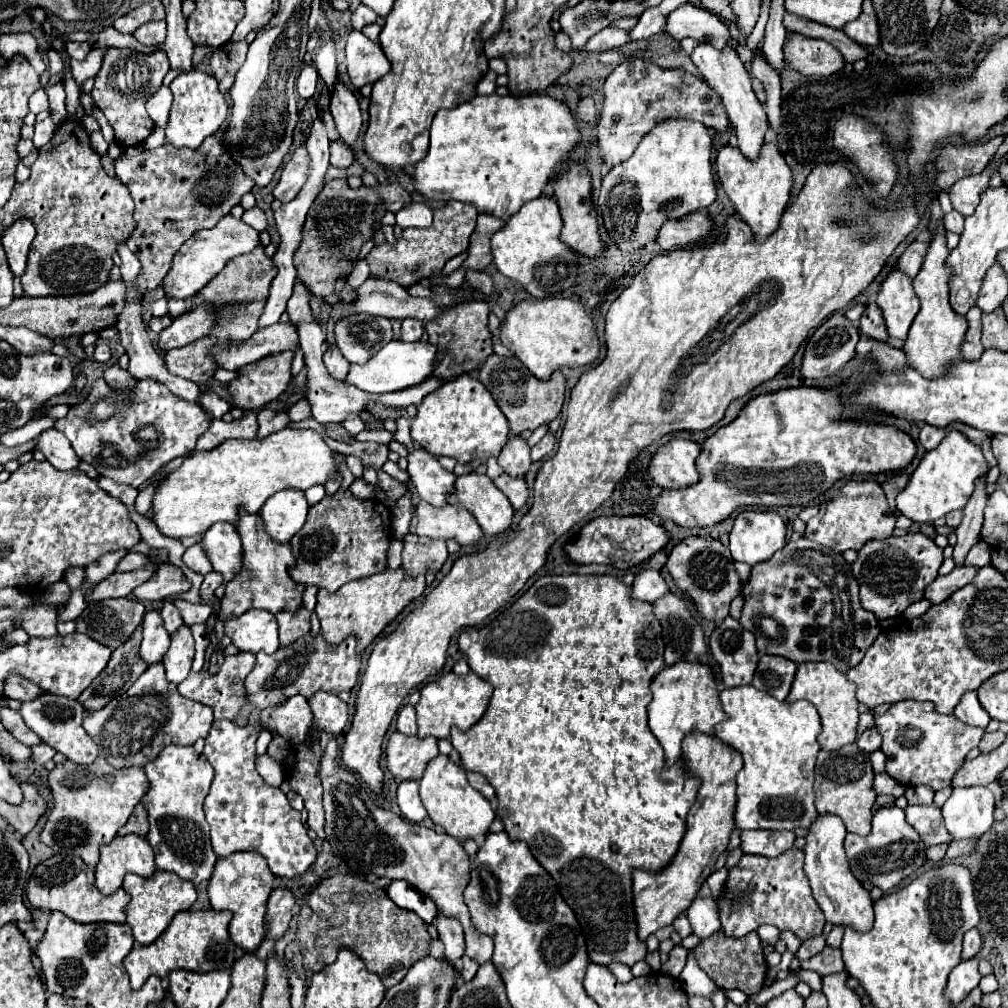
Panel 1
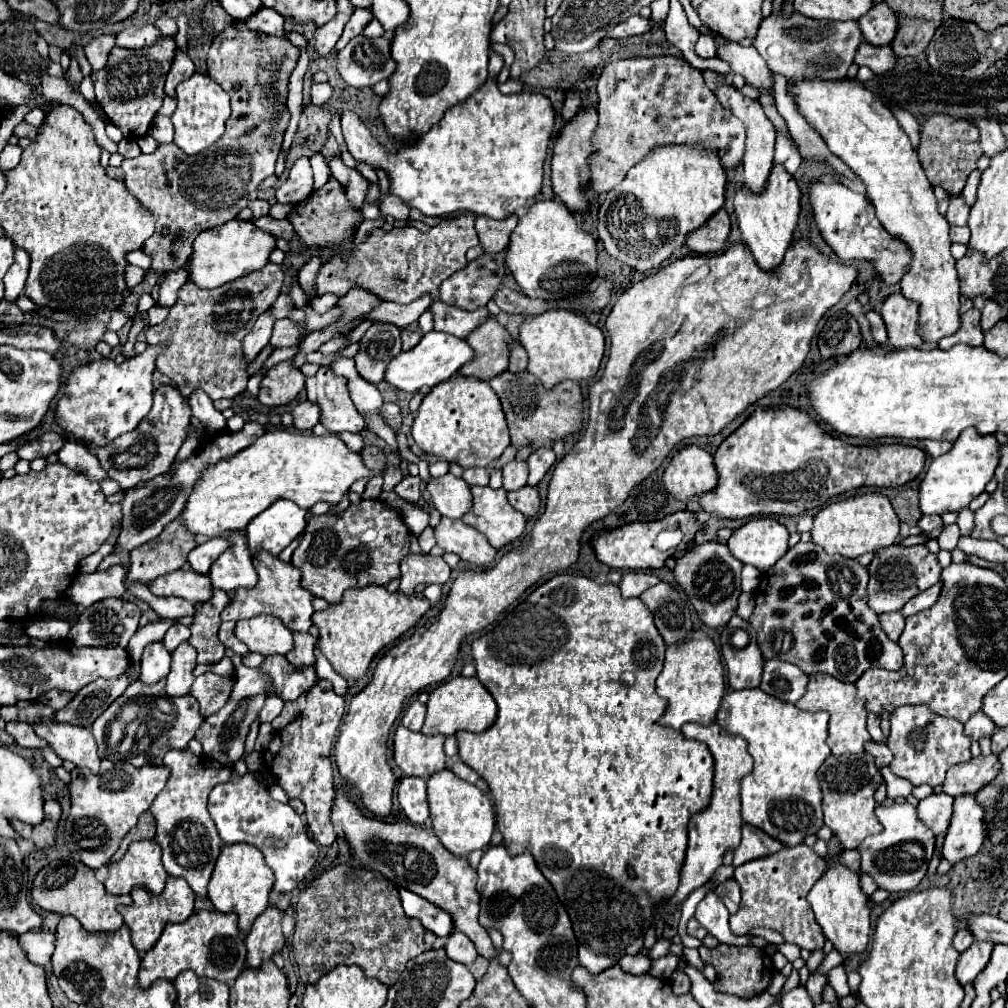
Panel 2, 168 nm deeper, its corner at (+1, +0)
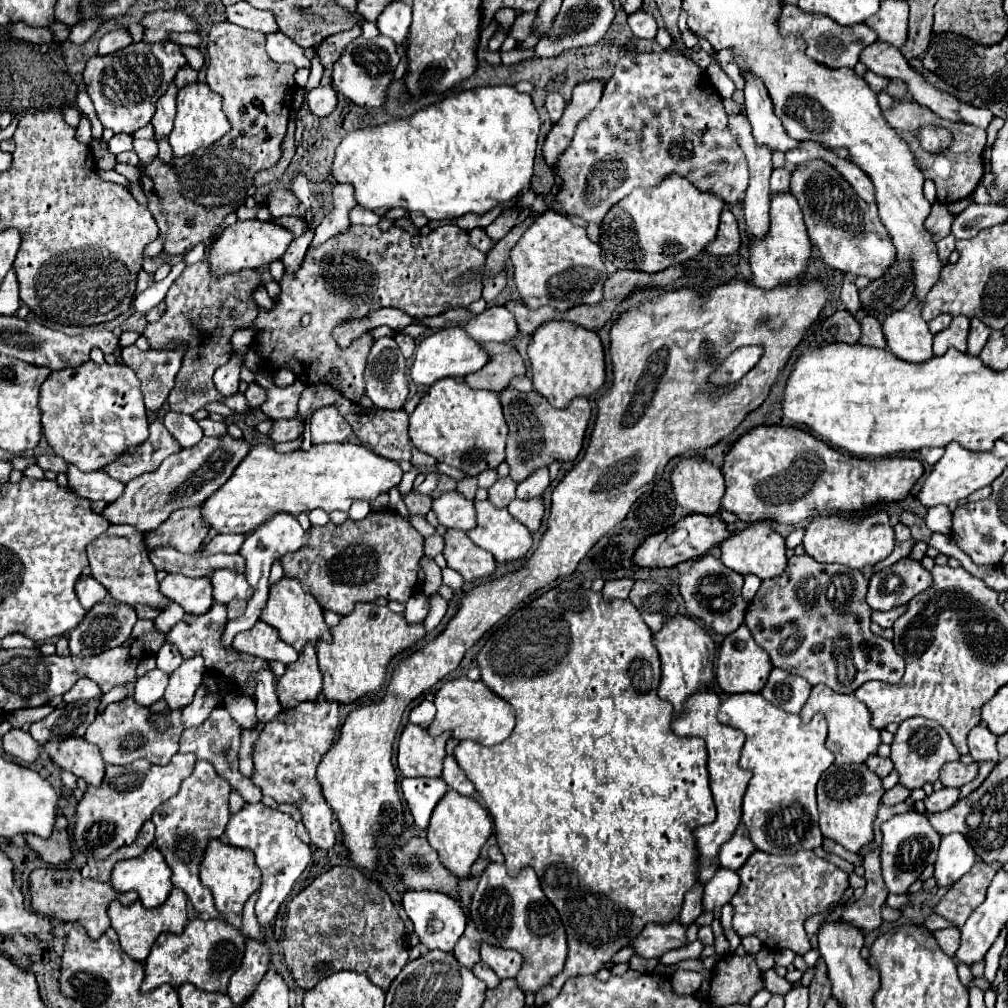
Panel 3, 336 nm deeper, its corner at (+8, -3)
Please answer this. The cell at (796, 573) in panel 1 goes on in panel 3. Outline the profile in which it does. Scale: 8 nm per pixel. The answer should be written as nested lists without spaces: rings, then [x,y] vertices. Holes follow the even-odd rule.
[[[809,554],[791,556],[781,576],[761,582],[761,588],[747,608],[745,624],[751,630],[755,642],[769,654],[773,666],[803,676],[811,684],[825,684],[841,694],[855,692],[861,684],[869,680],[897,684],[903,678],[905,662],[895,652],[893,642],[875,636],[869,630],[871,608],[865,602],[865,594],[867,578],[863,576],[863,572],[841,564],[821,564]]]

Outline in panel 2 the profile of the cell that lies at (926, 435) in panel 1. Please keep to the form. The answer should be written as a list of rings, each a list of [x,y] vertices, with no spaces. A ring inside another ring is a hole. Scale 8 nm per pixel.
[[[924,441],[924,447],[926,447],[928,455],[940,457],[940,455],[944,455],[952,447],[952,443],[948,443],[948,441]]]

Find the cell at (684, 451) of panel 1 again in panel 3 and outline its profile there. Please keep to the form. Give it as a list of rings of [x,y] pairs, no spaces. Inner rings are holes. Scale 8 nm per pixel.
[[[683,458],[671,472],[671,488],[677,502],[689,512],[717,514],[725,492],[723,474],[701,458]]]

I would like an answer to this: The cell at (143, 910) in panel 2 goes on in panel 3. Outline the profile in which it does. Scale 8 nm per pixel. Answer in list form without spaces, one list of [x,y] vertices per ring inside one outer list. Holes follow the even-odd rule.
[[[173,888],[171,894],[167,896],[167,902],[163,902],[161,906],[157,906],[155,910],[147,910],[139,900],[129,904],[129,906],[121,906],[117,900],[109,906],[109,918],[111,918],[111,928],[117,932],[121,948],[125,950],[125,954],[137,962],[143,962],[155,942],[155,938],[161,932],[173,932],[173,934],[181,934],[183,926],[187,922],[187,912],[185,912],[185,904],[187,904],[187,896],[183,890]]]

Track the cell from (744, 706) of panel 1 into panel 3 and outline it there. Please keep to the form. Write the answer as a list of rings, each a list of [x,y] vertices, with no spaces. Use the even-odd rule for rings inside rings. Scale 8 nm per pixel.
[[[743,692],[721,702],[717,718],[747,736],[739,764],[749,768],[753,778],[743,796],[741,820],[747,826],[755,848],[781,856],[821,846],[823,834],[817,824],[815,786],[833,762],[833,754],[825,748],[825,716],[815,714],[809,724],[803,724],[799,714],[787,714],[767,702],[761,694]]]

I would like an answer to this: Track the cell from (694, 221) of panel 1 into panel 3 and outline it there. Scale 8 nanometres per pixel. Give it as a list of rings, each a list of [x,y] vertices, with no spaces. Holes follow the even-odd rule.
[[[723,210],[721,212],[721,222],[719,222],[717,236],[705,248],[705,252],[707,254],[717,254],[717,256],[727,256],[727,254],[737,252],[739,242],[741,242],[741,238],[739,238],[737,222],[735,222],[735,218],[733,218],[733,214],[729,210]]]

